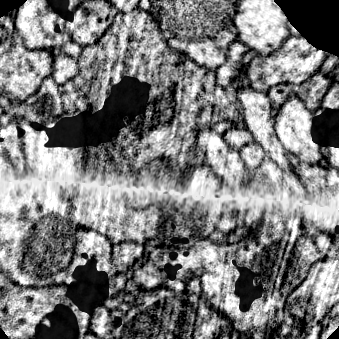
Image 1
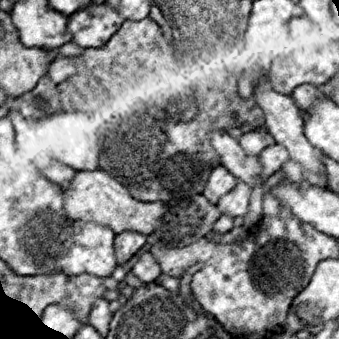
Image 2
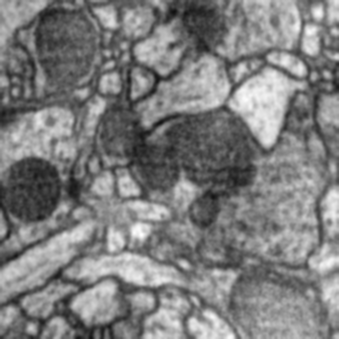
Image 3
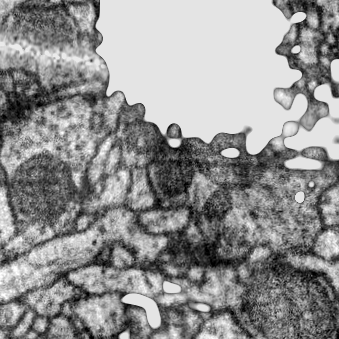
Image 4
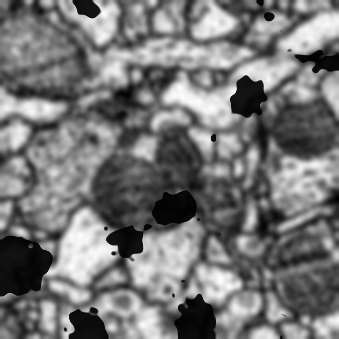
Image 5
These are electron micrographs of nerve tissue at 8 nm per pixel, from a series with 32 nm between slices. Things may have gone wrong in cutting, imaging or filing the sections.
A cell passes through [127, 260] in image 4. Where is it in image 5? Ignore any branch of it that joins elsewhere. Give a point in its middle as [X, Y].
[204, 77]

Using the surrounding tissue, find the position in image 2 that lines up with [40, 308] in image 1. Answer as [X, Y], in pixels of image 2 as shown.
[42, 298]

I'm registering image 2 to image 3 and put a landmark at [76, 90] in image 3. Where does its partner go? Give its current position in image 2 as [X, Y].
[174, 293]

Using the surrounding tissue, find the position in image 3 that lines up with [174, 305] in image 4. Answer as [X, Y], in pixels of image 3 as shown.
[162, 287]

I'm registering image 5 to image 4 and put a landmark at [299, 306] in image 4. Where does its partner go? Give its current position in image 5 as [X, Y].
[28, 59]

